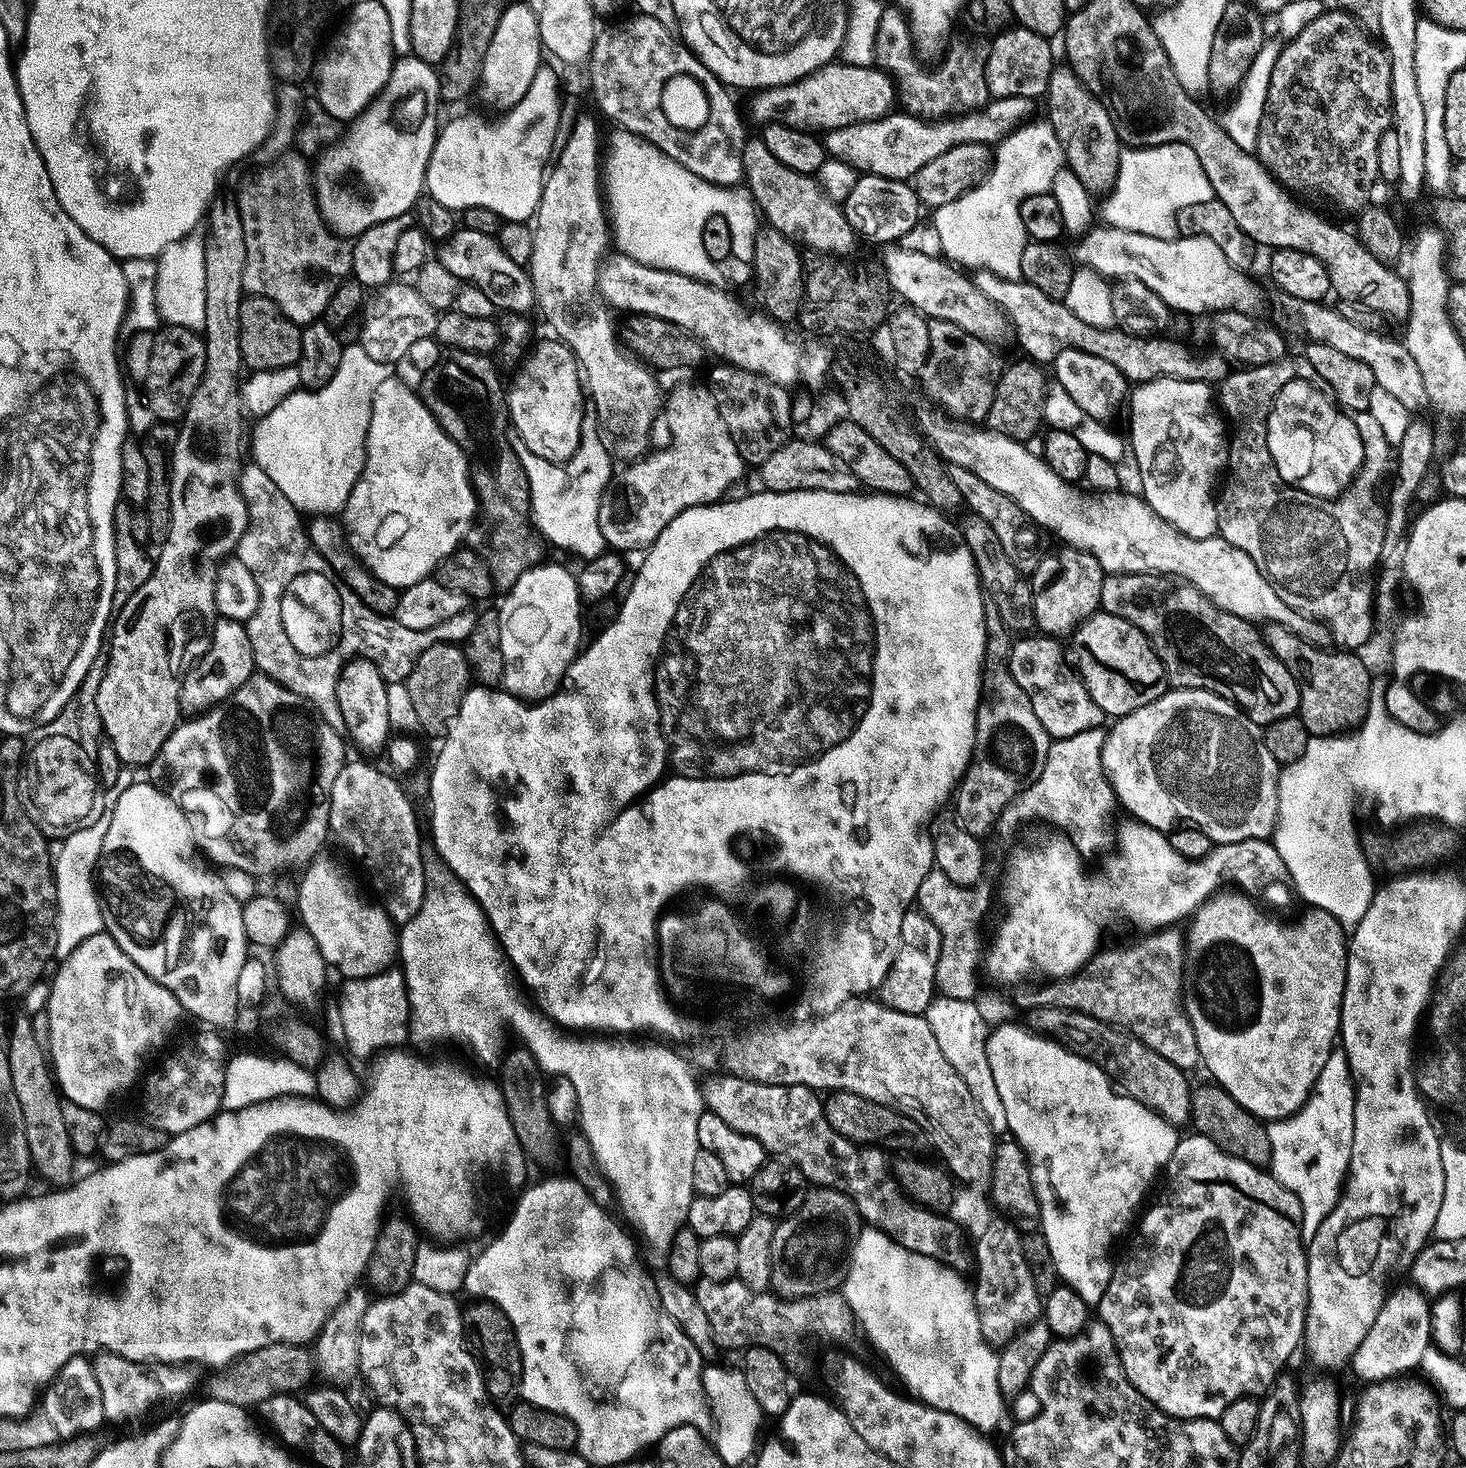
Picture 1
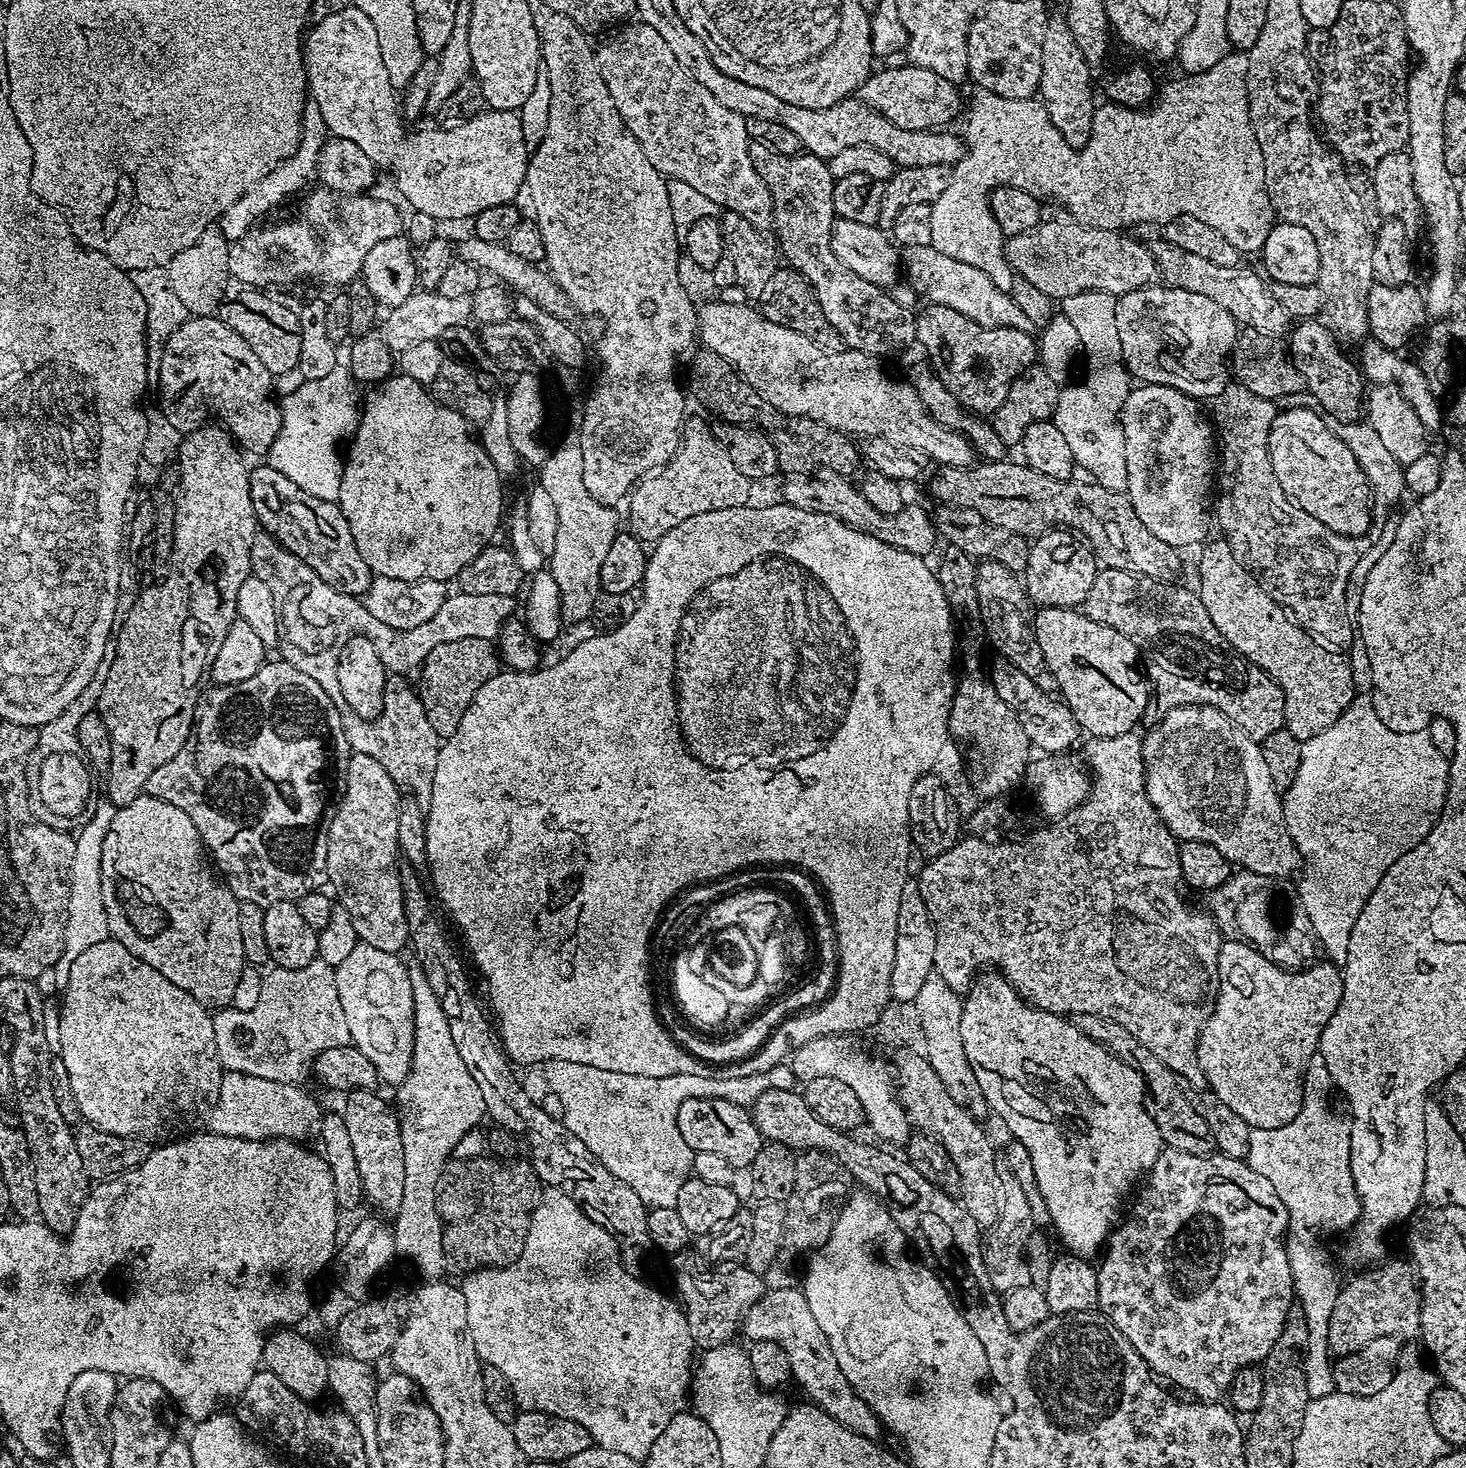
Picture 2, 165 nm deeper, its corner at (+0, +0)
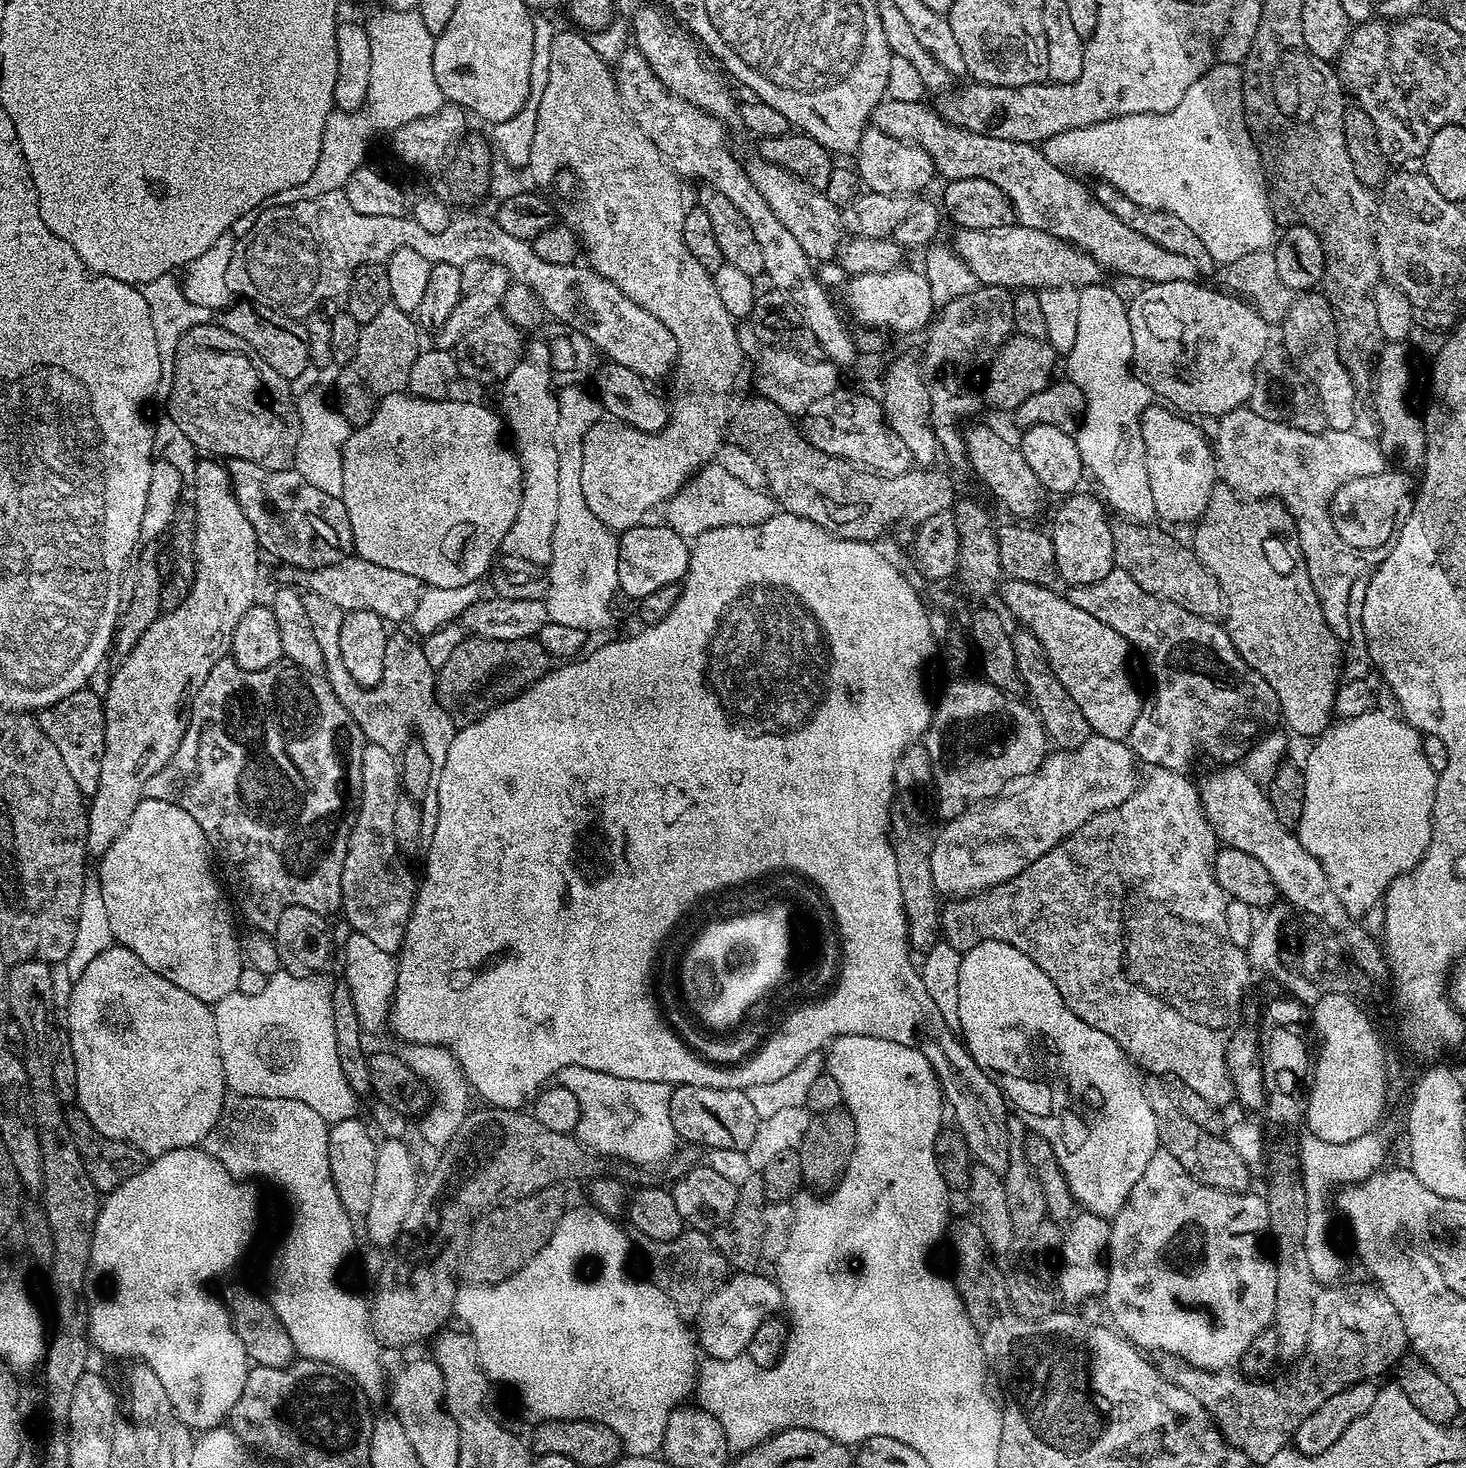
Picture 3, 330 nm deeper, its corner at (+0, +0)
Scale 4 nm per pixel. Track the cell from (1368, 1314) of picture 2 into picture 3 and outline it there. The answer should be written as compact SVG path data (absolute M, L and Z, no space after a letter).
M1373 1281L1335 1284L1317 1291L1311 1341L1293 1367L1294 1372L1282 1386L1268 1382L1272 1392L1272 1408L1288 1408L1288 1412L1304 1412L1308 1417L1334 1394L1352 1384L1370 1380L1395 1367L1409 1347L1402 1316L1394 1309L1380 1286Z

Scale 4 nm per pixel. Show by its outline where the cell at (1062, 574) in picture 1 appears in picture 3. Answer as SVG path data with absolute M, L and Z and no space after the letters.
M1072 494L1065 499L1068 501L1057 510L1056 521L1050 527L1056 575L1061 581L1065 580L1065 585L1068 586L1102 582L1102 578L1110 574L1116 562L1112 524L1108 520L1109 513L1105 505L1092 496L1080 495Z

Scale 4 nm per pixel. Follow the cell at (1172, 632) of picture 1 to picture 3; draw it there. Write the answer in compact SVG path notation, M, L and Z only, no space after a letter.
M1112 567L1110 574L1102 582L1078 584L1067 589L1070 603L1086 614L1094 614L1098 622L1110 626L1133 649L1140 648L1144 660L1148 663L1148 672L1152 675L1152 688L1156 691L1156 701L1152 708L1145 707L1138 714L1134 726L1126 741L1137 761L1145 760L1148 766L1169 768L1171 772L1184 772L1192 760L1192 754L1201 748L1210 756L1228 764L1245 759L1248 752L1269 730L1281 723L1280 703L1270 690L1270 682L1255 672L1234 650L1227 632L1215 619L1190 614L1169 600L1159 600L1154 594L1142 590L1126 570Z

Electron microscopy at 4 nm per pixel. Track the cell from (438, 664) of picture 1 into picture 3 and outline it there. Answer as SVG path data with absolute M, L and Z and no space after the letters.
M481 636L467 639L453 646L452 653L438 664L435 673L435 701L456 726L473 724L497 704L503 704L529 684L541 680L554 664L539 639L530 636L513 640L491 640Z

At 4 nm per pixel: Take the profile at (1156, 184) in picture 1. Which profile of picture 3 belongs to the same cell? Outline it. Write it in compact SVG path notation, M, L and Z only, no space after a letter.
M1216 62L1204 72L1178 106L1162 114L1130 114L1117 120L1103 120L1085 128L1070 128L1043 141L1044 157L1063 172L1080 178L1097 176L1097 181L1114 186L1120 195L1130 198L1139 208L1169 212L1182 218L1217 265L1233 262L1242 254L1271 249L1278 236L1278 225L1268 201L1268 186L1260 151L1252 140L1244 117L1244 73L1236 62Z

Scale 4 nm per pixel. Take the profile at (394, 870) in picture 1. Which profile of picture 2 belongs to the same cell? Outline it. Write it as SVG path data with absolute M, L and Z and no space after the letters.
M353 752L346 768L346 786L336 805L334 822L330 822L328 849L326 850L326 880L337 888L336 896L340 899L339 907L350 914L359 943L375 946L383 952L403 953L409 943L410 933L406 922L406 910L402 896L402 882L398 861L402 853L398 846L398 814L402 788L386 772L385 767L376 758L367 754Z

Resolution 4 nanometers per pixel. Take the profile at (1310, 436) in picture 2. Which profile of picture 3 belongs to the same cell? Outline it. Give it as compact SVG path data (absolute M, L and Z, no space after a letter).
M1394 468L1377 475L1356 476L1348 480L1335 492L1332 499L1331 516L1338 536L1357 552L1368 552L1385 547L1393 537L1396 514L1404 498L1413 493L1416 480L1409 471Z

